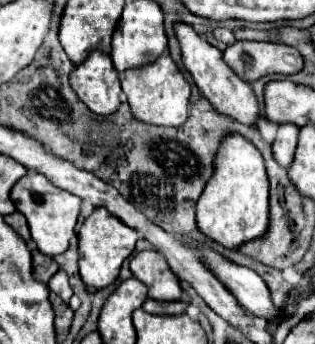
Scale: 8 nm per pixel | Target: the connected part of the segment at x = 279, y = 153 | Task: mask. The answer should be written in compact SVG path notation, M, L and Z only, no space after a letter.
M281 124L277 138L273 142L273 154L275 160L279 162L279 166L289 168L295 156L295 148L297 148L297 138L299 138L299 126L293 124Z

